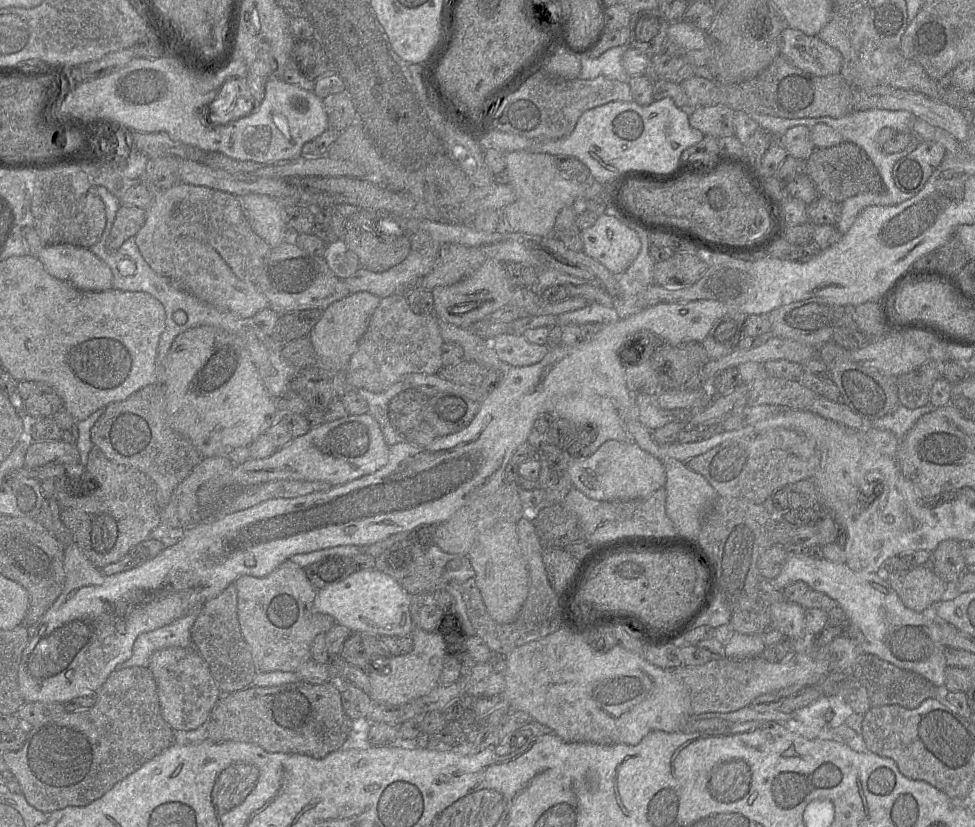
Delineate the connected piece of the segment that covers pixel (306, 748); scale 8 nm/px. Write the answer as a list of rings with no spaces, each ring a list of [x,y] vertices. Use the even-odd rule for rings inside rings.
[[[301,681],[272,687],[248,687],[221,695],[205,723],[207,740],[252,743],[271,753],[325,757],[342,748],[352,729],[352,720],[342,706],[341,682],[311,684]]]

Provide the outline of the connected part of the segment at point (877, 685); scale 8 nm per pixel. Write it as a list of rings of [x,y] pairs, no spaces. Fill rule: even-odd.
[[[862,654],[852,665],[850,672],[866,689],[871,707],[899,705],[906,709],[915,709],[924,700],[935,698],[936,695],[937,687],[925,677],[901,669],[873,654]]]

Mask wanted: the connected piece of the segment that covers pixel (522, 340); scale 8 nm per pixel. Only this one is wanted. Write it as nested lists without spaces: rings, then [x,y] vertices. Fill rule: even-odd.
[[[514,332],[501,334],[485,340],[490,342],[492,348],[495,350],[501,361],[517,367],[531,366],[539,363],[550,350],[547,345],[531,343],[523,335],[516,334]]]

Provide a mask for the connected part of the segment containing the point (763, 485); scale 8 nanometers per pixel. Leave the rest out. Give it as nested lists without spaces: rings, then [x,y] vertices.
[[[775,428],[725,441],[685,464],[701,474],[718,496],[763,502],[778,489],[804,479],[813,479],[821,462],[816,441],[801,431]]]

